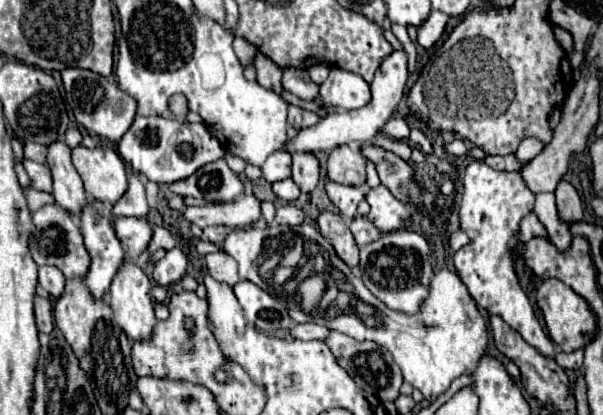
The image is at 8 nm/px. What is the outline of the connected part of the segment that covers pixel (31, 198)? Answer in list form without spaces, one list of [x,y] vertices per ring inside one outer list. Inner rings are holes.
[[[23,186],[23,190],[25,190],[25,198],[27,198],[27,204],[29,204],[31,212],[35,212],[37,208],[41,208],[43,204],[51,204],[53,202],[53,196],[47,194],[47,192],[37,192],[31,186]]]

